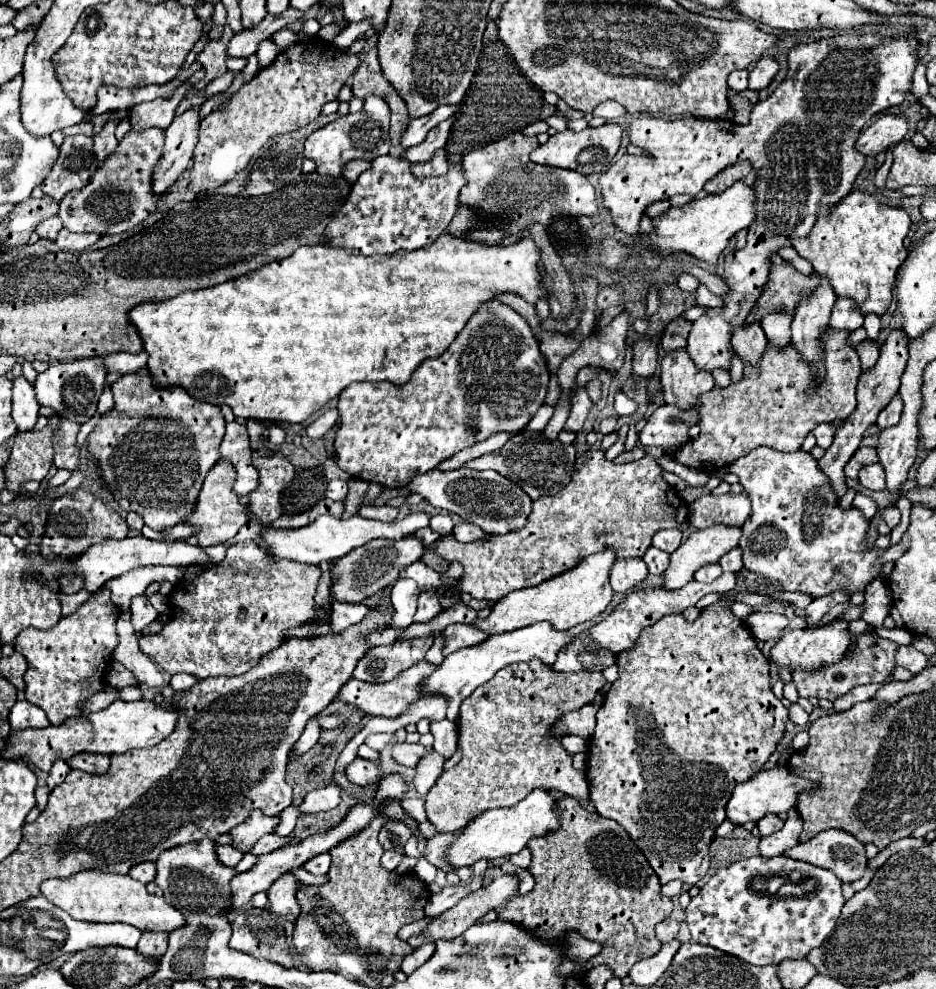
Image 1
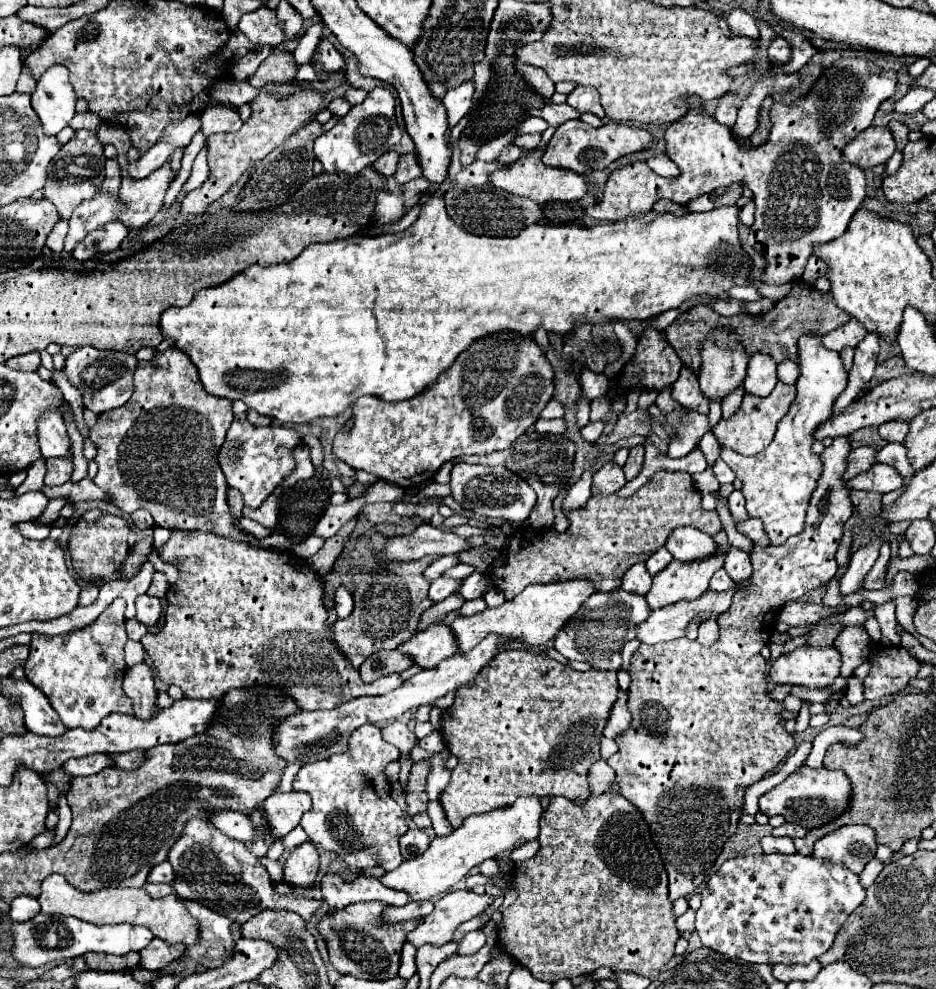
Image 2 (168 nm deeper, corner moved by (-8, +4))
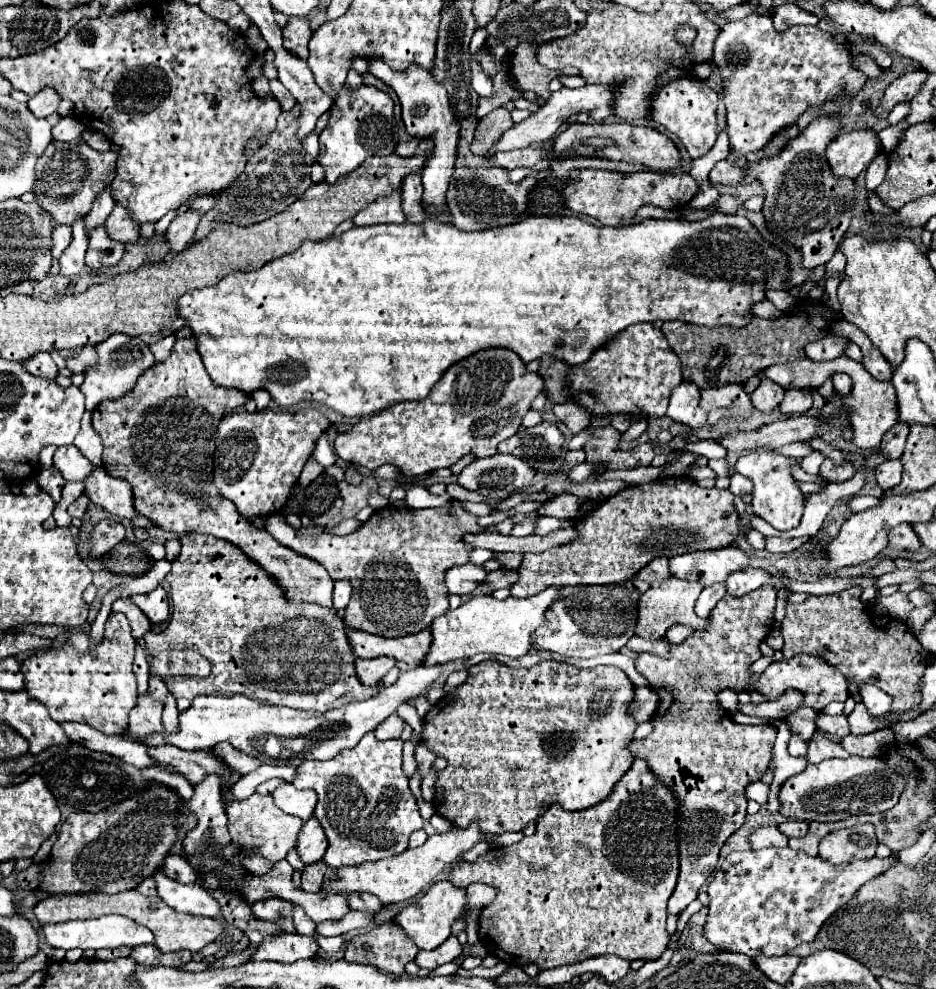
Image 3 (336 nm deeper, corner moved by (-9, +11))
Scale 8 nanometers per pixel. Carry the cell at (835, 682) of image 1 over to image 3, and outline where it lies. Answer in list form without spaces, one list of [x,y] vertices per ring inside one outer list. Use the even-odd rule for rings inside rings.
[[[788,690],[784,692],[778,700],[774,702],[764,702],[764,704],[740,704],[740,712],[742,714],[750,714],[750,716],[762,716],[762,718],[786,718],[788,714],[792,714],[794,710],[798,710],[802,706],[804,694],[798,690]]]

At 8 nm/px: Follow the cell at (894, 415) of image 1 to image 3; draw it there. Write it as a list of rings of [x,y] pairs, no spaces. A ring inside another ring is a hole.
[[[896,422],[888,434],[884,434],[882,444],[880,444],[880,452],[888,454],[888,458],[900,458],[904,444],[906,444],[906,436],[908,436],[908,424],[906,422]]]

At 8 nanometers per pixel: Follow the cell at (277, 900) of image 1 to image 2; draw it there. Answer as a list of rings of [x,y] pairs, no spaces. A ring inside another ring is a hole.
[[[305,841],[291,851],[285,861],[285,881],[295,889],[311,889],[319,871],[319,855],[313,843]]]

